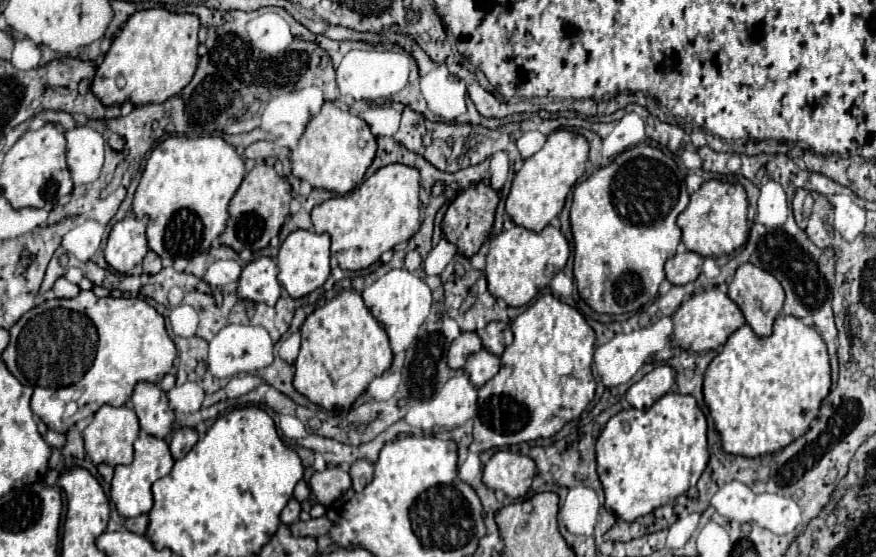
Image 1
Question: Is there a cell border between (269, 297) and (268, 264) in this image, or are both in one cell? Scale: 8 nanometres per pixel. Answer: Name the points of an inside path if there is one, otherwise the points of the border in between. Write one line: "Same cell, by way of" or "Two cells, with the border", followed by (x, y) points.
Same cell, by way of (271, 272)

